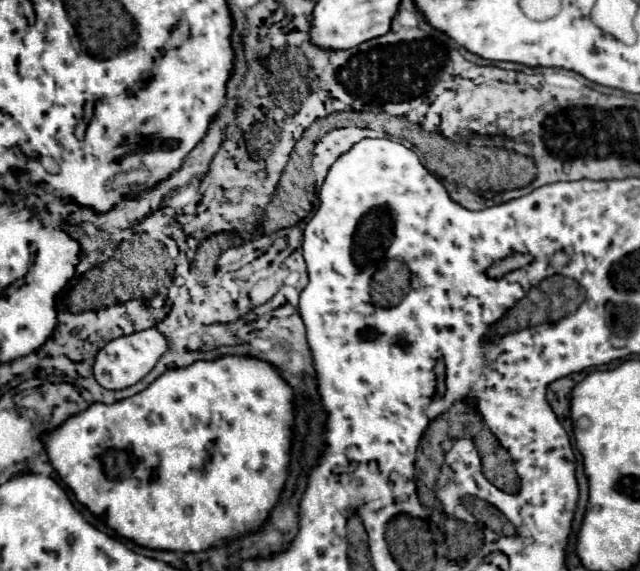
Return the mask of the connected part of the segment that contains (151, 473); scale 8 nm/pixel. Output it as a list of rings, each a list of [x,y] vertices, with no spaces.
[[[223,356],[211,362],[195,362],[187,368],[177,368],[165,372],[147,386],[143,392],[119,400],[111,406],[107,404],[91,404],[87,410],[69,416],[59,428],[41,434],[41,442],[47,450],[51,466],[57,470],[61,480],[73,490],[75,498],[87,506],[93,514],[101,516],[105,524],[115,530],[121,538],[133,540],[139,546],[153,550],[177,550],[177,552],[201,552],[211,546],[223,544],[223,540],[235,538],[239,534],[255,530],[261,522],[267,520],[271,508],[277,504],[279,494],[283,490],[289,466],[289,450],[291,450],[291,426],[293,426],[293,390],[279,376],[279,372],[257,358],[239,358],[239,356]]]

